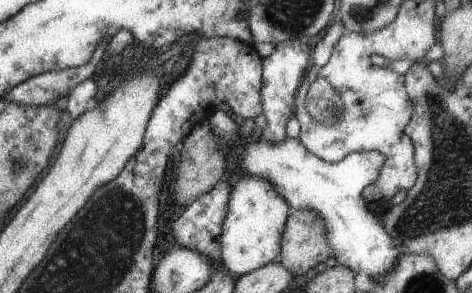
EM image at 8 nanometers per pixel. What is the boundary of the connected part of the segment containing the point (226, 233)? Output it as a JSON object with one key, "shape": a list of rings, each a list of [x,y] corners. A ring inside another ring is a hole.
{"shape":[[[237,174],[232,186],[217,260],[236,276],[242,276],[277,260],[290,207],[266,179]]]}

